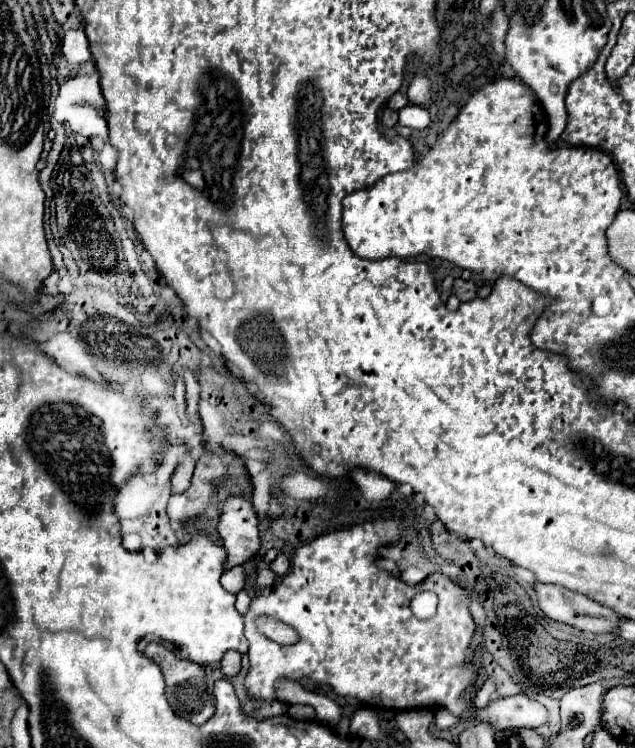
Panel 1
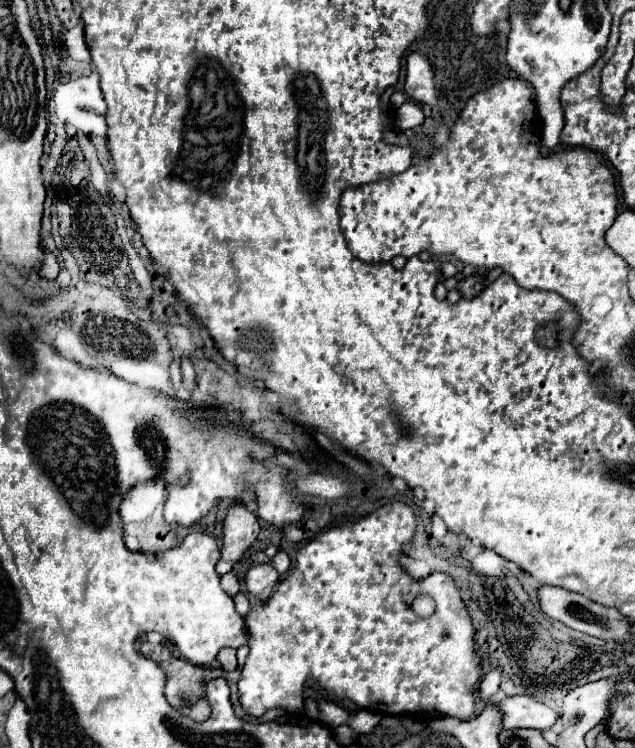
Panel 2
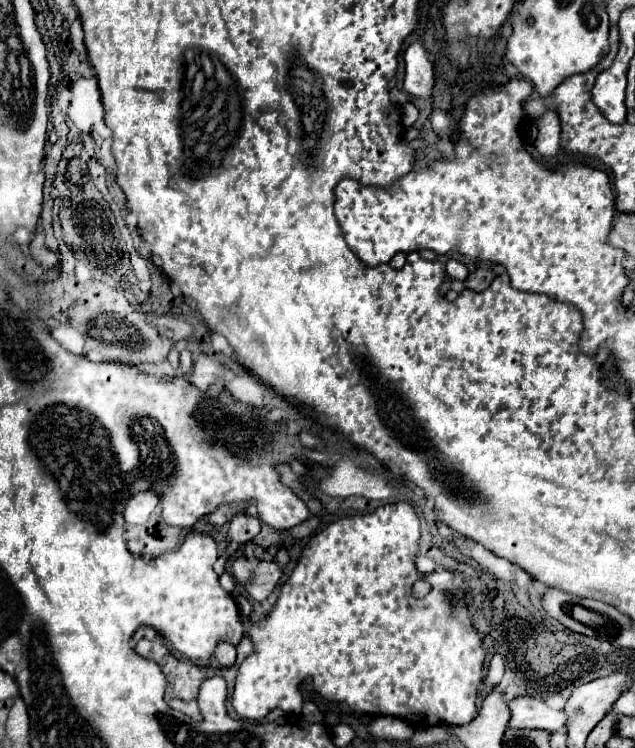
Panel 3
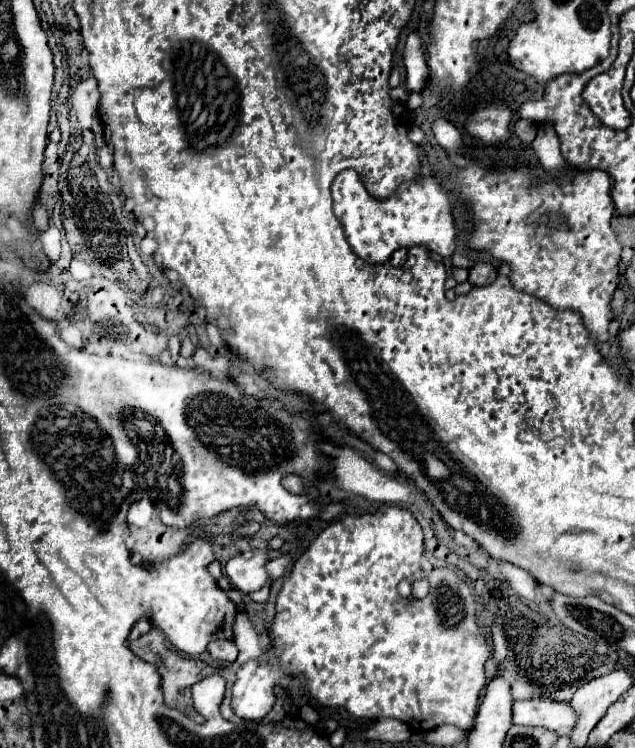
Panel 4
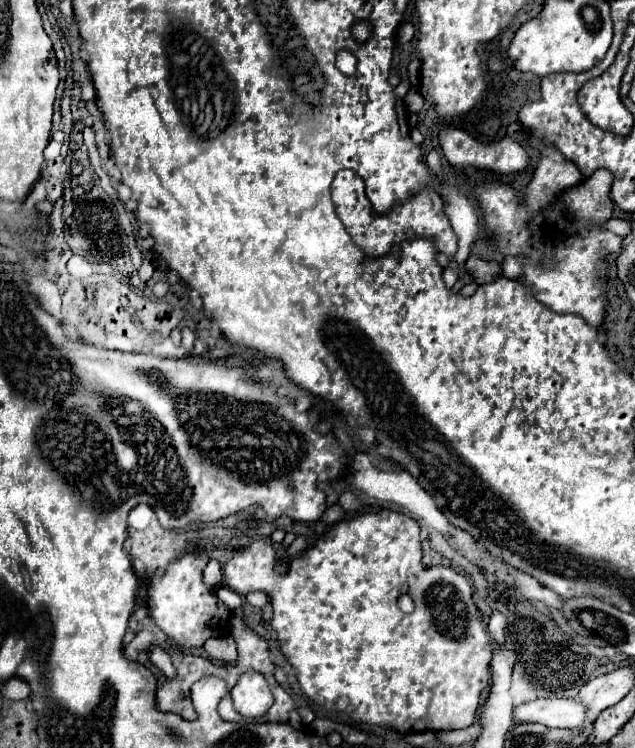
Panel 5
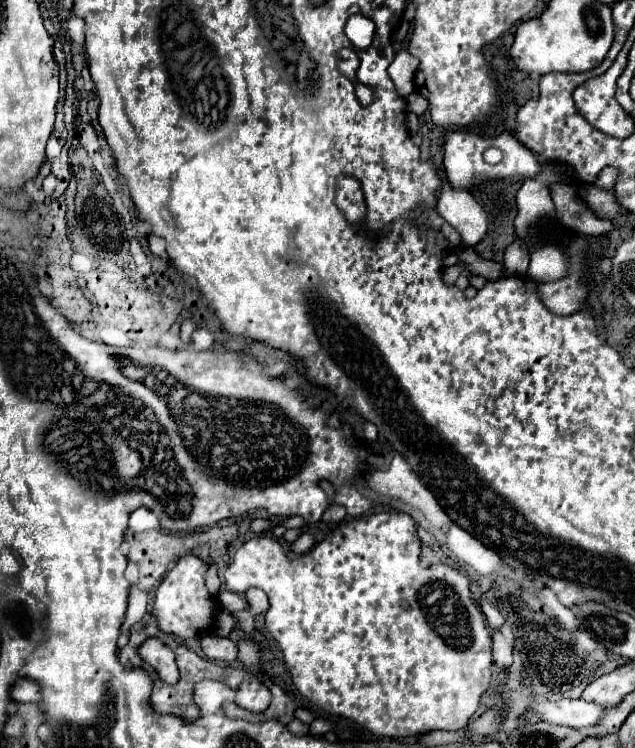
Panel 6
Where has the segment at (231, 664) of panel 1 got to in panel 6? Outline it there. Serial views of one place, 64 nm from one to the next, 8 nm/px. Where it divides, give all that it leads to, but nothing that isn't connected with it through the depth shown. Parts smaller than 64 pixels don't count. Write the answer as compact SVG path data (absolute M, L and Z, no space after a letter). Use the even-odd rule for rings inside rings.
M216 634L202 636L202 650L210 660L224 660L224 662L234 662L238 652L236 644L230 638L222 638Z

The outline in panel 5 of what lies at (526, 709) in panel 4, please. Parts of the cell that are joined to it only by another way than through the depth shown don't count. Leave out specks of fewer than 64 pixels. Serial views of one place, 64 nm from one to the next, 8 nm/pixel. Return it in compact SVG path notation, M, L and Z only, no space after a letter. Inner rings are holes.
M540 698L514 708L514 722L538 722L548 728L580 728L584 724L584 706L576 700Z

